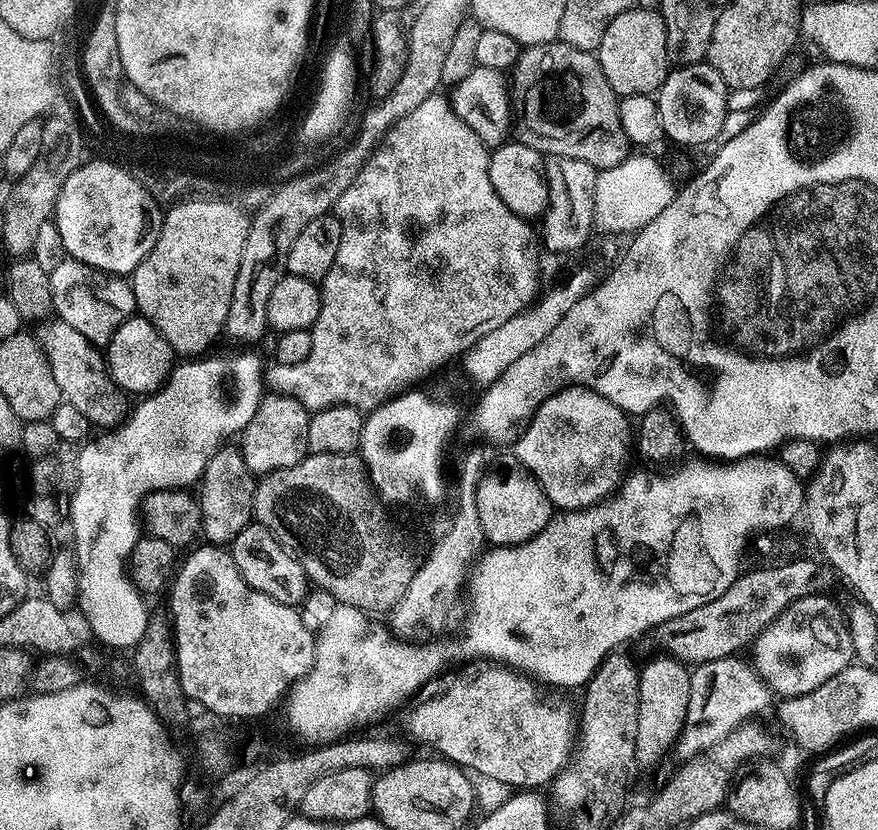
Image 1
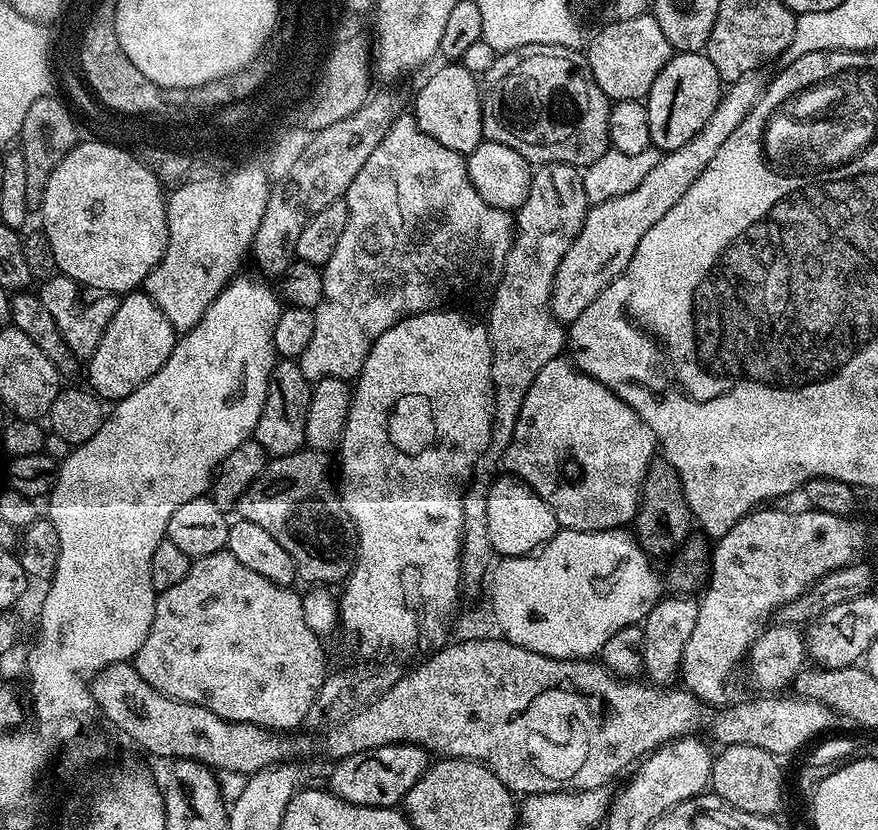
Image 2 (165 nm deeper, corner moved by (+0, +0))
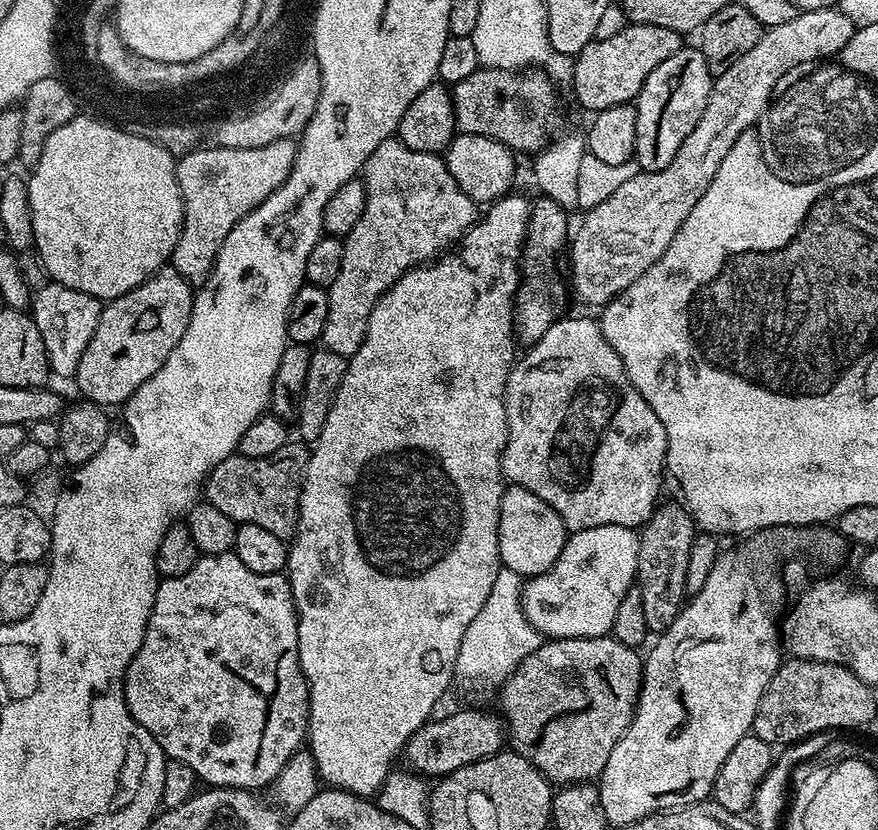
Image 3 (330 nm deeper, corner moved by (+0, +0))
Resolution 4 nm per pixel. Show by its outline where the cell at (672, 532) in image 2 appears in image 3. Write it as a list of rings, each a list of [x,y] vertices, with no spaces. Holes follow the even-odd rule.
[[[661,503],[638,532],[636,546],[636,579],[642,594],[642,610],[646,614],[649,633],[665,632],[678,618],[686,600],[686,565],[690,562],[690,546],[698,535],[696,522],[683,503]]]

